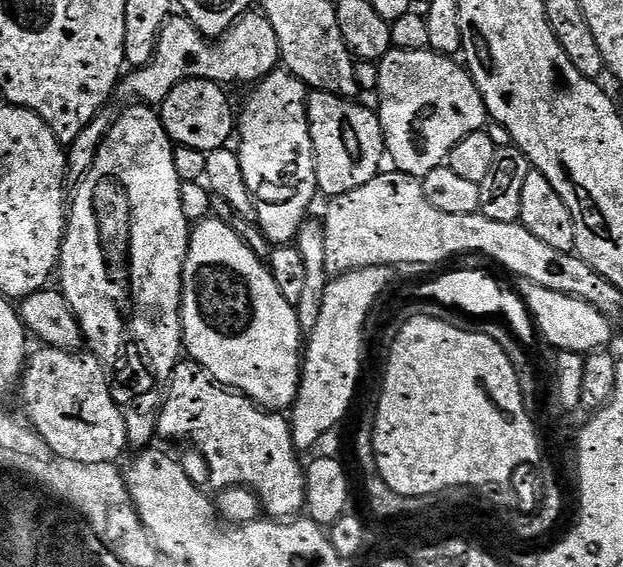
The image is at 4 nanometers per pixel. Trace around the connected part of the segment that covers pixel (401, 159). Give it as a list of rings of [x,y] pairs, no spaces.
[[[393,50],[379,61],[380,108],[378,115],[384,131],[384,147],[390,160],[393,160],[395,171],[404,172],[408,176],[423,178],[430,170],[441,167],[447,161],[450,150],[466,138],[466,134],[474,134],[485,127],[484,120],[489,119],[482,94],[472,80],[463,63],[450,56],[442,56],[438,52],[425,50],[422,52],[401,52]]]

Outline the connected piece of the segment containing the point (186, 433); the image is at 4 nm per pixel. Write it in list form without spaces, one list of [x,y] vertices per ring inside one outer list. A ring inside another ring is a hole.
[[[181,362],[177,364],[176,369],[172,371],[172,379],[167,381],[166,389],[168,388],[168,397],[162,400],[162,407],[160,410],[160,417],[158,418],[158,426],[156,431],[159,439],[164,440],[189,440],[194,447],[200,451],[202,459],[208,463],[208,480],[213,484],[213,489],[223,490],[225,488],[249,488],[257,498],[260,499],[261,509],[269,517],[272,518],[292,518],[297,514],[305,511],[304,506],[304,469],[305,465],[300,464],[298,455],[298,449],[294,438],[292,437],[292,425],[287,415],[273,412],[271,410],[265,410],[256,404],[253,400],[248,399],[247,396],[235,391],[229,390],[222,384],[217,384],[216,379],[204,367],[200,364],[193,364],[191,362]]]

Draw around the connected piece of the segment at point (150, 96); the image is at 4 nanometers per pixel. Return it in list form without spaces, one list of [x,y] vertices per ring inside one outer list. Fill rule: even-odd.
[[[249,10],[239,16],[235,24],[219,37],[218,42],[202,35],[187,16],[176,14],[164,25],[158,38],[155,58],[145,68],[129,71],[119,81],[118,96],[128,100],[124,102],[159,106],[164,103],[170,90],[184,80],[213,80],[221,86],[229,86],[237,80],[240,84],[252,86],[277,71],[280,63],[278,34],[274,34],[274,26],[270,26],[259,10]]]

